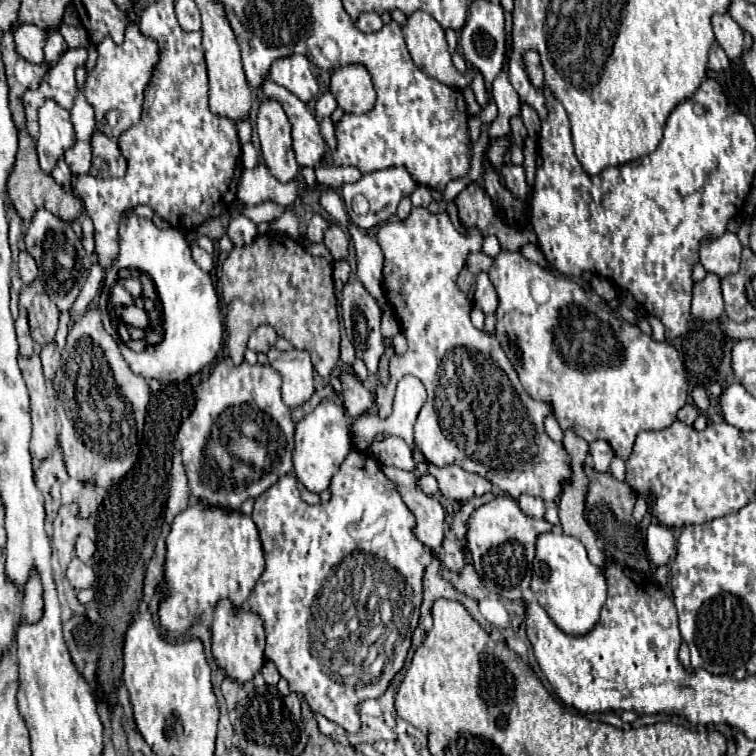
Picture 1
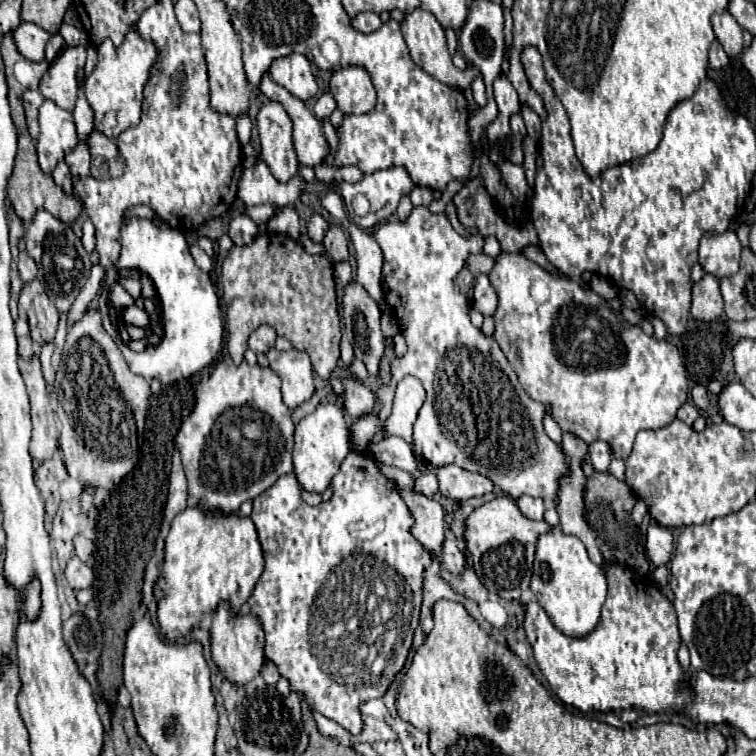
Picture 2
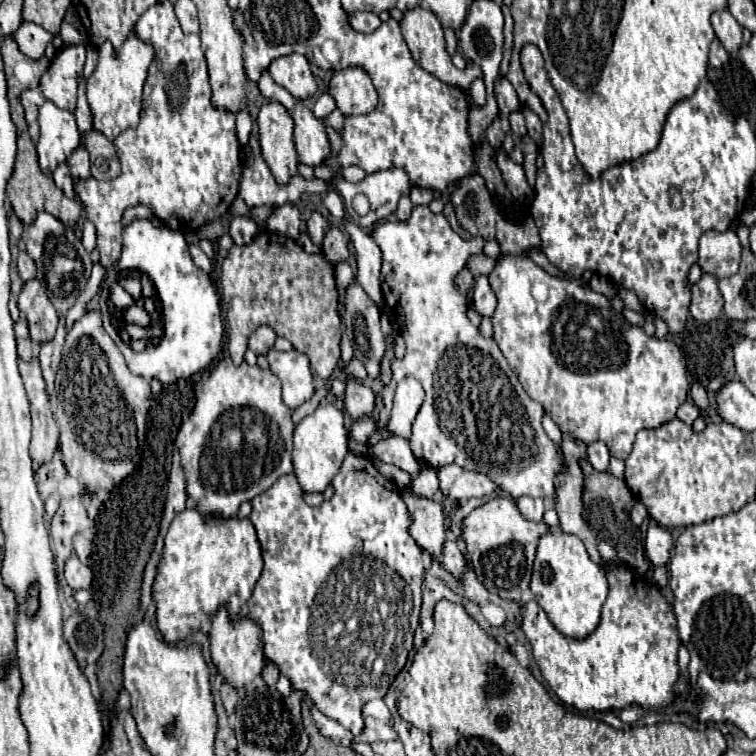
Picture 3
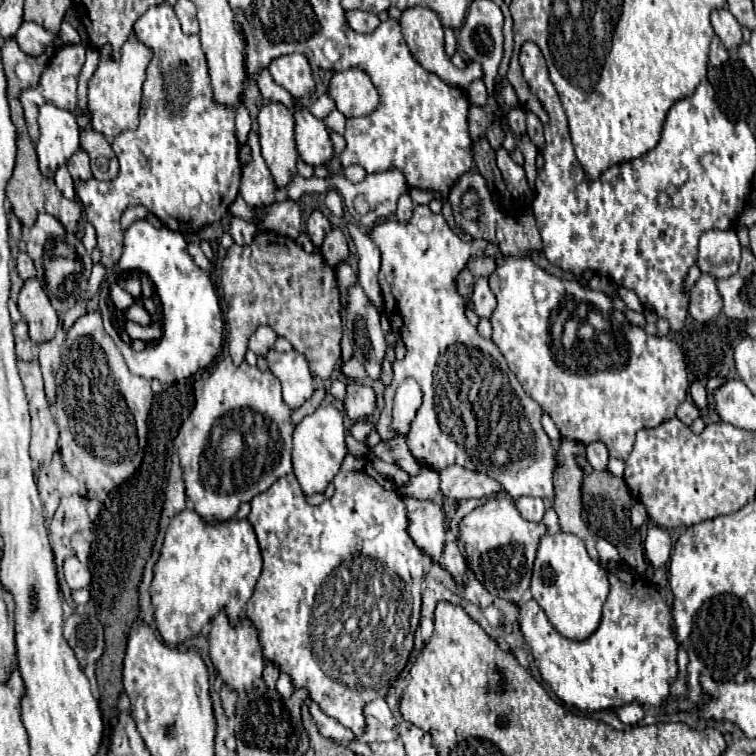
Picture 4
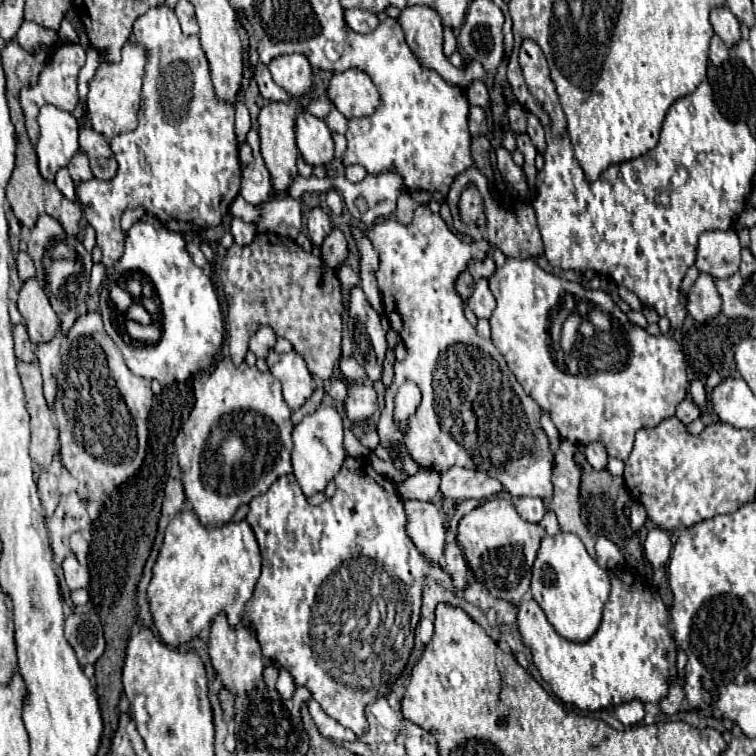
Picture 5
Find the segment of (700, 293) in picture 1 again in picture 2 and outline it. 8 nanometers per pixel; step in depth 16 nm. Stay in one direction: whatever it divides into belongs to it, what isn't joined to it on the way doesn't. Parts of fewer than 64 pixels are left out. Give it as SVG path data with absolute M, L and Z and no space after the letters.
M704 274L704 278L692 286L690 312L700 322L710 322L720 318L720 314L724 312L724 300L720 296L716 276Z

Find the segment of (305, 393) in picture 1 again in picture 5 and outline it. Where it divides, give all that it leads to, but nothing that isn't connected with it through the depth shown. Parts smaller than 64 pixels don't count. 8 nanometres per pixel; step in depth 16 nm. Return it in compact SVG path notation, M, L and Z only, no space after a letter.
M294 350L288 354L270 352L268 368L272 376L282 384L284 402L290 406L290 410L298 410L312 394L312 376L304 358Z

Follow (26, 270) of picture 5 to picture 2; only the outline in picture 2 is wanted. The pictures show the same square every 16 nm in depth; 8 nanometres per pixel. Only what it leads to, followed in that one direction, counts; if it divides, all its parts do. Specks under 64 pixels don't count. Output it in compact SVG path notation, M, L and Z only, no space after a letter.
M20 252L20 256L18 256L18 272L20 272L20 278L22 278L24 284L28 280L36 278L36 264L26 252Z

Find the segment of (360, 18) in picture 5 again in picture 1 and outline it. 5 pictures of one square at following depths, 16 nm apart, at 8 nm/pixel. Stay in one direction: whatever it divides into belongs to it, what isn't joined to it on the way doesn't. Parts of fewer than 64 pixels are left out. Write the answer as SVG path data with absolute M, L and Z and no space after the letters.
M364 12L364 14L360 14L360 16L354 20L354 24L356 24L356 28L358 28L360 32L376 32L376 30L382 28L382 20L380 20L380 16L374 14L374 12Z

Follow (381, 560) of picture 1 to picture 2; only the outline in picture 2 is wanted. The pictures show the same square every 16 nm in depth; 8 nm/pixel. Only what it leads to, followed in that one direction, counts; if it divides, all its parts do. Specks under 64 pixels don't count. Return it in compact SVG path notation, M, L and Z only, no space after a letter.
M350 452L338 474L332 478L332 498L330 502L322 502L320 506L308 506L302 500L298 480L294 474L280 476L272 488L262 492L252 502L252 514L250 520L254 522L258 530L258 540L262 544L264 552L264 572L260 580L256 582L256 588L252 596L248 598L248 612L256 616L264 630L264 658L274 662L282 676L290 680L292 690L302 692L308 700L308 704L316 710L320 710L326 718L336 720L340 726L350 730L354 736L362 730L362 716L360 706L366 700L382 698L392 684L394 676L404 668L406 656L412 648L412 628L408 624L418 624L418 620L404 620L400 624L400 640L384 652L384 668L380 668L380 684L344 684L344 680L336 680L332 672L324 672L324 664L316 660L316 652L312 652L312 608L316 608L316 596L324 592L328 600L336 596L344 608L368 608L368 600L376 600L380 604L380 596L376 596L376 588L384 584L384 580L396 582L396 588L400 588L400 600L404 600L404 608L420 608L422 604L422 578L424 578L424 564L422 564L422 552L420 544L416 544L414 536L410 534L412 516L398 492L398 488L382 474L378 472L372 458L366 454Z

